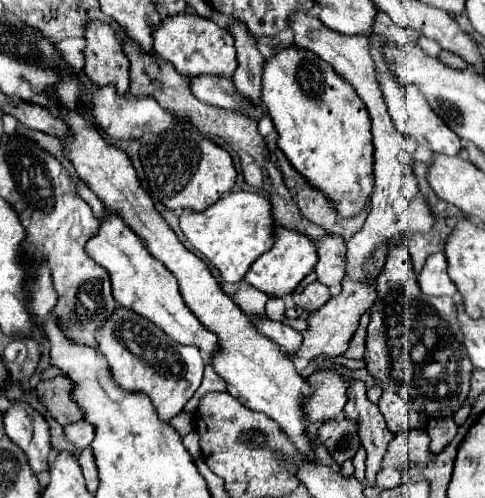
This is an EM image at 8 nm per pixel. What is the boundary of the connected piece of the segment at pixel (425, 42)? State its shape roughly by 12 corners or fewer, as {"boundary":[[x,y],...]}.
{"boundary":[[419,37],[421,47],[429,57],[439,57],[443,51],[439,43]]}

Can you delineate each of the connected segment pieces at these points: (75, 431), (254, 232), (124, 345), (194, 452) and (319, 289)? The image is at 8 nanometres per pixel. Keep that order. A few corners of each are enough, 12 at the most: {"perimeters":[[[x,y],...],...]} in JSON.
{"perimeters":[[[87,421],[65,427],[65,435],[79,449],[91,445],[95,427]],[[229,193],[183,209],[189,245],[229,283],[273,245],[271,201]],[[119,307],[95,333],[113,381],[163,423],[201,385],[199,349]],[[195,431],[183,437],[185,449],[193,459],[201,455],[199,435]],[[309,283],[295,303],[307,313],[329,301],[329,287]]]}

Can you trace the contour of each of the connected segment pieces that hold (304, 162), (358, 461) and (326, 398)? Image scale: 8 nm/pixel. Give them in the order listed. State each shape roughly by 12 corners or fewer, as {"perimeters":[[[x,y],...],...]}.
{"perimeters":[[[315,53],[265,59],[291,165],[353,217],[373,191],[365,103]],[[365,447],[353,457],[355,477],[365,481]],[[317,371],[301,401],[309,423],[337,419],[347,403],[339,373]]]}

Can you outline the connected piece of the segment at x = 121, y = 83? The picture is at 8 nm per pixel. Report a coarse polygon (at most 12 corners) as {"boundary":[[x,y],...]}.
{"boundary":[[89,23],[85,73],[129,93],[129,59],[115,31]]}

